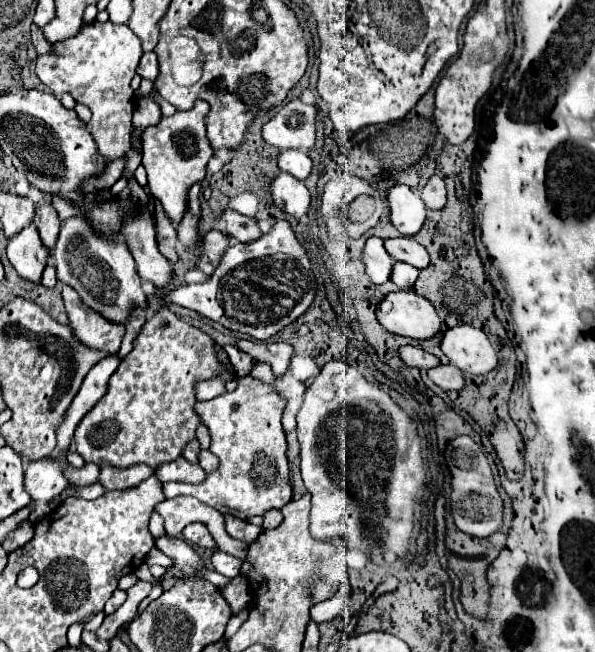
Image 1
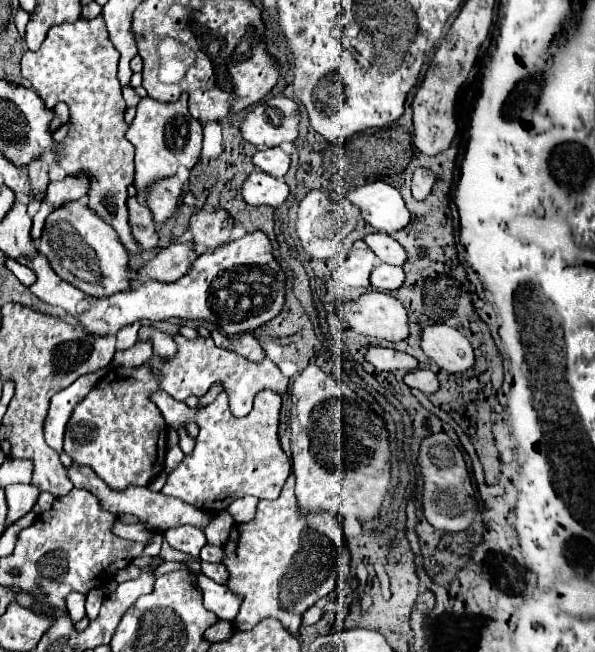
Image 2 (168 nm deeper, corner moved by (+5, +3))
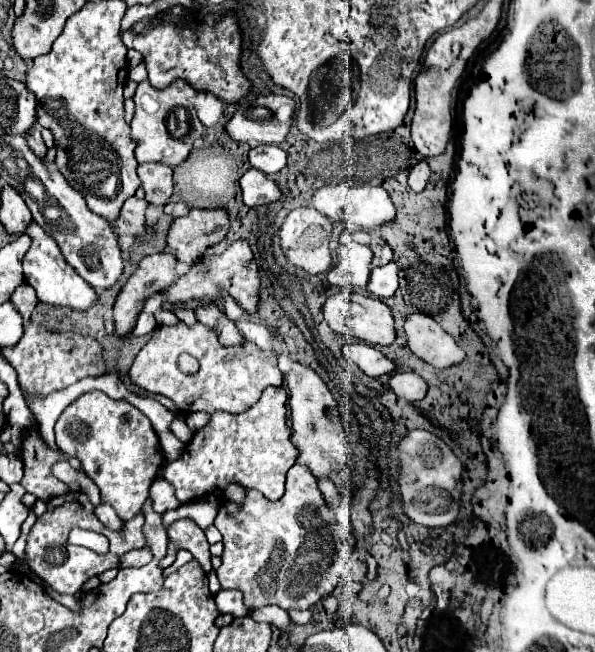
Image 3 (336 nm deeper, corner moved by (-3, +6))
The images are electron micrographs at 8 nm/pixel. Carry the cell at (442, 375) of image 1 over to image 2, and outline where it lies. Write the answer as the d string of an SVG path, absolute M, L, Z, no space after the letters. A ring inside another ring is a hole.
M414 369L414 371L408 371L406 377L404 377L404 383L408 387L416 387L416 389L424 391L426 395L436 393L440 389L438 375L434 371L430 371L430 369Z

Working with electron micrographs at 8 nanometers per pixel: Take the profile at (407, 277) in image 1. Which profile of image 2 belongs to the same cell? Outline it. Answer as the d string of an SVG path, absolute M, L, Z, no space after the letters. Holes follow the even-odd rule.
M380 263L376 265L376 269L370 275L372 287L382 289L382 291L396 291L398 287L402 287L404 283L404 269L402 267L394 267L388 263Z

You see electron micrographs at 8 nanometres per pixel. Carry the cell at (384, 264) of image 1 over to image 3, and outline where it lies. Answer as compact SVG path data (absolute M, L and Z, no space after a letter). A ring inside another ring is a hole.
M344 244L336 250L336 264L328 270L328 282L342 290L364 288L368 284L372 252L362 244Z

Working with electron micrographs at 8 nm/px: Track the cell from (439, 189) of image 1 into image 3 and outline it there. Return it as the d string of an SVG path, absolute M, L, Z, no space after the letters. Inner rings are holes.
M424 160L416 162L410 170L410 176L408 176L408 186L414 190L414 192L422 192L426 188L426 182L430 178L430 168Z

